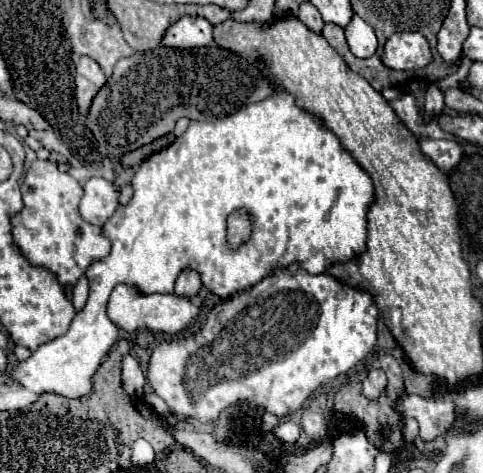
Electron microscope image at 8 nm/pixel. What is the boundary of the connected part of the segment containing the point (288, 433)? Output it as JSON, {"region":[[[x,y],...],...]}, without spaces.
{"region":[[[286,420],[286,422],[282,422],[282,424],[274,430],[274,434],[276,434],[282,442],[296,442],[298,436],[300,436],[300,426],[298,426],[294,420]]]}

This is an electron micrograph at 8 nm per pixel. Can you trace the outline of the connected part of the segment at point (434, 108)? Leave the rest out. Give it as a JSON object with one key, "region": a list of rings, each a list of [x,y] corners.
{"region":[[[430,86],[424,96],[424,106],[426,106],[426,118],[430,118],[432,114],[438,116],[444,110],[444,90]]]}

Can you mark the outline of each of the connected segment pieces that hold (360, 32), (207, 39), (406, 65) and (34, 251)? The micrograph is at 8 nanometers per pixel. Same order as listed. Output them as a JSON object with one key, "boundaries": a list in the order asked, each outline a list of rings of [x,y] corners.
{"boundaries":[[[[352,18],[352,22],[348,24],[346,30],[346,40],[350,50],[358,56],[358,58],[368,58],[372,56],[372,52],[376,52],[376,34],[374,30],[362,20],[362,18]]],[[[182,16],[162,36],[162,46],[168,48],[202,48],[212,44],[212,24],[200,16]]],[[[416,32],[392,34],[384,46],[384,64],[394,70],[424,68],[432,60],[430,44]]],[[[34,160],[24,176],[24,182],[22,182],[24,208],[10,218],[14,246],[22,252],[22,256],[32,266],[40,266],[40,268],[50,270],[58,278],[58,282],[62,284],[62,288],[66,292],[74,288],[74,284],[84,276],[84,272],[88,270],[88,266],[92,262],[104,260],[110,254],[110,240],[104,236],[102,226],[94,226],[94,224],[82,220],[82,216],[78,212],[80,198],[82,198],[82,186],[70,174],[60,172],[58,166],[50,160]]]]}

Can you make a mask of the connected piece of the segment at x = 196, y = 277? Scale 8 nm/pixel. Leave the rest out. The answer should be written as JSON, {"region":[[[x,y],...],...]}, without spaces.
{"region":[[[186,268],[186,270],[180,272],[180,276],[178,276],[178,280],[176,280],[174,294],[190,298],[190,296],[196,296],[196,294],[198,294],[200,286],[202,286],[200,274],[198,274],[196,270],[192,270],[192,268]]]}

